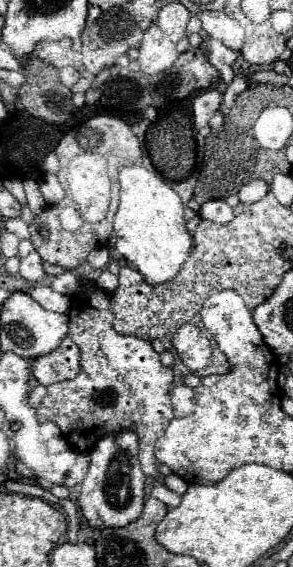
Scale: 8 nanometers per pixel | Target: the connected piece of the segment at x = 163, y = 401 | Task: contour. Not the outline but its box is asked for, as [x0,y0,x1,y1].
[36,290,172,475]

